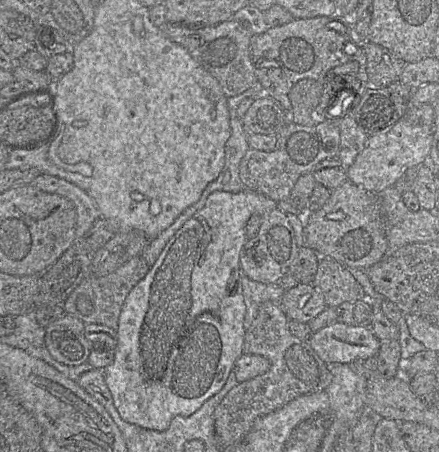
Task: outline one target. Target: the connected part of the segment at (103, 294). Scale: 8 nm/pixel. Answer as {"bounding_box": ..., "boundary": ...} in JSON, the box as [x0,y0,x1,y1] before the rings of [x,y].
{"bounding_box":[62,255,149,331],"boundary":[[[137,255],[108,275],[90,274],[67,297],[62,305],[64,313],[75,316],[85,325],[105,325],[117,331],[119,315],[128,293],[146,276],[149,268],[144,258]]]}

